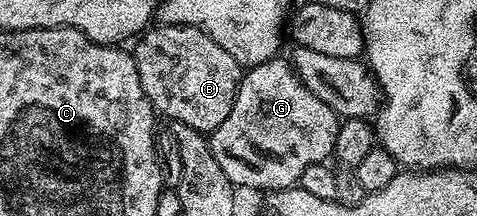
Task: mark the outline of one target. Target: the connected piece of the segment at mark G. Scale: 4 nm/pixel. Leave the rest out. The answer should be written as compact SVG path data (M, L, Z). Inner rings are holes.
M285 56L249 66L238 84L228 119L209 134L210 150L231 185L246 189L292 189L306 167L323 163L333 154L340 119L294 74Z

